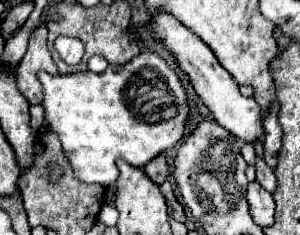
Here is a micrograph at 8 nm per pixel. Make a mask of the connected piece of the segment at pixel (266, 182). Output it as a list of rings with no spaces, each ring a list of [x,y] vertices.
[[[258,159],[258,161],[256,161],[256,181],[258,181],[266,191],[270,191],[270,193],[274,193],[276,187],[278,187],[276,175],[274,175],[274,171],[266,165],[264,159]]]

